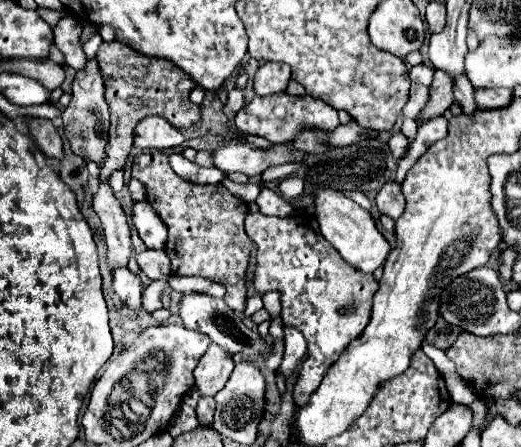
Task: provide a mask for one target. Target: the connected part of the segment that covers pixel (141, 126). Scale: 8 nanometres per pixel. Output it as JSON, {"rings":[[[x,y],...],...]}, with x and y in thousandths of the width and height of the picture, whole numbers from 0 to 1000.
{"rings":[[[280,262],[257,289],[257,329],[265,333],[334,333],[345,329],[357,306],[326,280],[315,262]]]}

